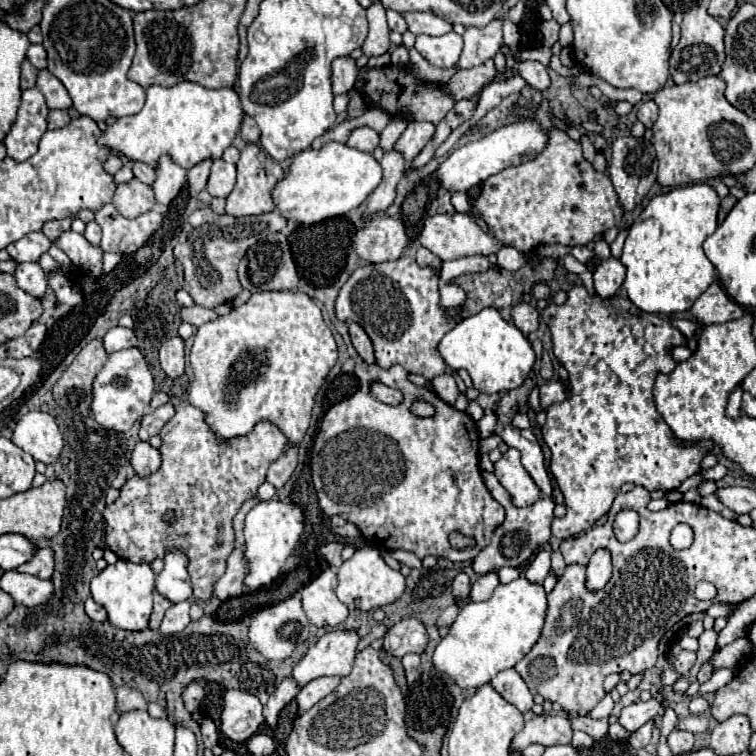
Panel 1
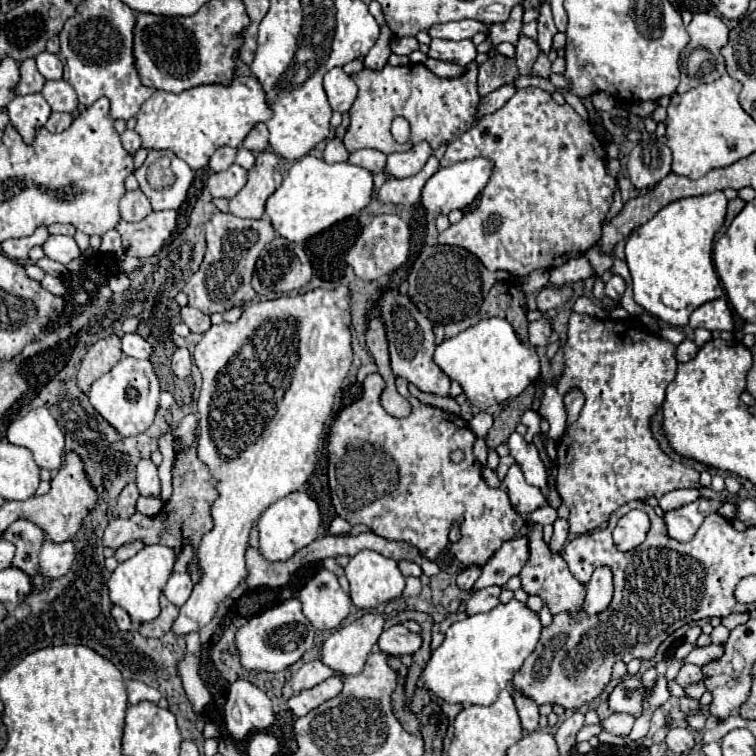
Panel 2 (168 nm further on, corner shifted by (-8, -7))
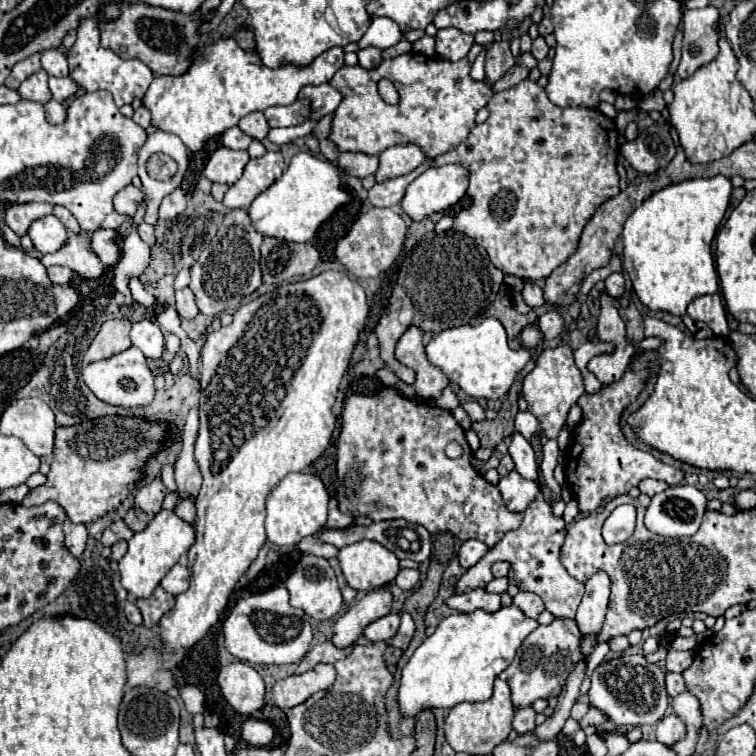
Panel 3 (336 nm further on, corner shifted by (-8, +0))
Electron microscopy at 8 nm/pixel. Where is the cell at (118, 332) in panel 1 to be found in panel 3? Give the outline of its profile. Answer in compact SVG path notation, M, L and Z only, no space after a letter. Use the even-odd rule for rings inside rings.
M135 322L131 326L131 344L139 348L147 358L161 358L163 354L163 334L157 324L151 322Z

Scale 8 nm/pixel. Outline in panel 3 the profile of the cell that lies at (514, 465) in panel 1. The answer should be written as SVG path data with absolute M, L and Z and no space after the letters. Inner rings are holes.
M511 470L505 478L501 478L497 488L511 512L523 512L539 494L539 484L523 478L517 470Z

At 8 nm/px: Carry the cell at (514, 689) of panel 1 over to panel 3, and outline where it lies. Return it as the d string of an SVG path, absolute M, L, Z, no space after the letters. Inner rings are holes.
M533 706L517 708L515 718L513 718L513 728L515 728L515 732L519 732L519 734L533 732L533 730L535 730L535 716L537 716L537 712L533 710Z

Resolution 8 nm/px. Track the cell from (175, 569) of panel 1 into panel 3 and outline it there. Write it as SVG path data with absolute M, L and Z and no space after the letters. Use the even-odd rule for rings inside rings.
M175 564L161 580L161 588L173 596L183 594L189 588L189 570L185 564Z

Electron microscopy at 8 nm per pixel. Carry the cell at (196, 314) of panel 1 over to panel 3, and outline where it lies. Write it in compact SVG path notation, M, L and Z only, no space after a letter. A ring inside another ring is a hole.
M183 288L183 290L175 292L175 306L177 306L177 312L179 312L181 318L193 320L199 314L195 298L193 298L193 292L189 288Z

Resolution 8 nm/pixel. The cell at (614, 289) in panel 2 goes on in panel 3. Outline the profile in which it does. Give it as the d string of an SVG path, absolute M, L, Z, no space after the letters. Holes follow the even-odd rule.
M613 272L607 280L605 280L605 290L609 296L619 298L625 292L625 278L621 272Z

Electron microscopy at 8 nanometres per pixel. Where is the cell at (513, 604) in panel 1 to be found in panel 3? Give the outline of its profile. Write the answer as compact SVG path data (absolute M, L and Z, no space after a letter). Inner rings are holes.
M515 604L495 612L475 610L471 614L451 614L415 650L403 668L399 688L399 708L403 716L415 716L423 708L453 708L461 702L489 700L495 678L513 662L523 640L539 624L527 618Z

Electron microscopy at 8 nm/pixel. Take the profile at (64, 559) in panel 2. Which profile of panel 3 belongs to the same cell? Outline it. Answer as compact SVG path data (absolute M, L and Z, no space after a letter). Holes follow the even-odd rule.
M65 520L63 534L65 534L65 548L73 556L81 556L81 552L85 550L85 542L87 542L87 530L85 530L85 526L83 524L73 524L73 522Z

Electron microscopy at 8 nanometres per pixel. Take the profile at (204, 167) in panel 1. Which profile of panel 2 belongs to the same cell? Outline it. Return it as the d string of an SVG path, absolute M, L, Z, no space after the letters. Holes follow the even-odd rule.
M223 145L219 147L213 157L209 159L209 167L213 171L221 171L221 169L227 169L231 163L235 163L235 157L237 157L237 149L229 147L229 145Z

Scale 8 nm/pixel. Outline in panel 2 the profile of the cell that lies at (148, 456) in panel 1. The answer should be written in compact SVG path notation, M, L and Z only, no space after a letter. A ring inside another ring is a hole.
M141 459L137 465L137 489L139 489L139 495L143 495L143 497L161 495L157 467L153 465L151 459Z

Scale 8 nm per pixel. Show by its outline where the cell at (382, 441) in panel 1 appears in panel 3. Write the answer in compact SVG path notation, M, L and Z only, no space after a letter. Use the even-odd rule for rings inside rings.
M387 386L373 396L353 394L345 400L341 412L341 434L337 442L339 510L351 516L369 516L373 522L403 518L407 522L425 526L431 534L451 532L461 542L477 538L493 548L505 532L515 530L521 524L523 514L507 510L501 492L471 466L471 456L473 452L469 448L465 432L449 410L405 398L393 386ZM449 440L457 440L463 444L465 452L459 460L451 460L445 456L445 444Z

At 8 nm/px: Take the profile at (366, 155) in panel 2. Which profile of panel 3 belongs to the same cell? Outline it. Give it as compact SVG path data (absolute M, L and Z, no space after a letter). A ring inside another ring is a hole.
M343 152L339 156L337 164L341 168L345 168L351 176L365 178L365 176L377 172L379 158L377 156L371 156L371 154L361 154L361 152Z

